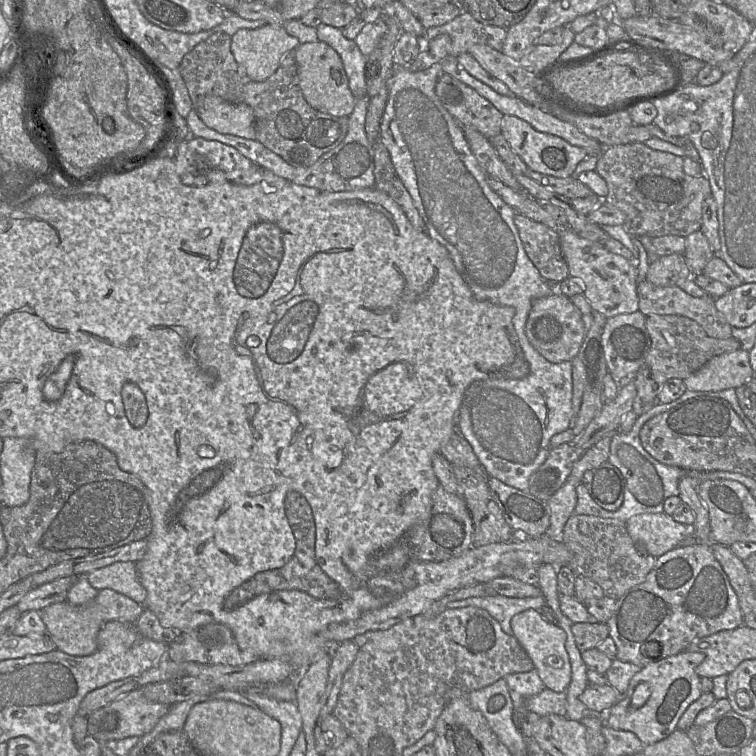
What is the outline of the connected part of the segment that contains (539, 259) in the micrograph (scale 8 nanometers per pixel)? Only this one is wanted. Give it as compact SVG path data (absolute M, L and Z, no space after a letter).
M516 213L514 223L527 256L541 276L552 282L562 282L569 277L563 257L559 234L546 225Z

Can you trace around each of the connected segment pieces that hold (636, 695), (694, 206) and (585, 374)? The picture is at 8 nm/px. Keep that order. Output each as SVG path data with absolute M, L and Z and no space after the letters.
M682 651L647 664L630 680L623 697L606 712L605 724L615 730L634 733L644 746L668 737L688 706L702 694L696 668L705 658L700 652Z
M627 143L604 147L595 171L608 187L604 203L625 214L623 227L632 236L686 237L701 229L702 205L712 195L703 168L701 176L692 177L685 174L682 157L653 150L644 143Z
M584 294L569 298L580 311L585 326L585 337L577 355L572 359L572 416L566 430L555 434L550 439L551 449L571 442L601 412L603 405L603 379L608 373L606 359L602 347L602 333L607 318L594 310Z

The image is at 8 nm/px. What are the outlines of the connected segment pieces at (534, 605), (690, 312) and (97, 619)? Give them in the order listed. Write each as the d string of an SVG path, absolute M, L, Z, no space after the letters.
M496 594L486 597L471 597L455 602L449 602L447 607L462 608L467 606L476 606L490 613L496 619L502 630L512 635L511 620L521 612L532 609L540 611L546 606L546 601L543 595L537 597L514 598Z
M646 279L637 284L637 295L638 310L645 316L653 314L685 316L697 322L706 334L712 338L727 339L732 335L732 326L723 314L716 309L714 305L715 299L711 296L694 297L677 286L655 286Z
M112 589L100 590L96 598L86 605L73 605L67 601L53 603L42 610L47 635L55 643L56 649L73 656L89 656L97 650L97 636L102 626L109 621L135 624L144 611L144 605Z

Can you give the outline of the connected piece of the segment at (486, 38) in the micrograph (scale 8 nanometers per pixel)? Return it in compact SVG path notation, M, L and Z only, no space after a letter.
M462 12L458 17L442 26L425 29L421 41L422 43L423 41L430 41L441 34L447 34L451 37L452 47L449 55L453 58L457 58L462 53L468 53L469 48L476 44L486 45L501 52L506 39L507 30L496 26L484 25L478 22L468 12Z

